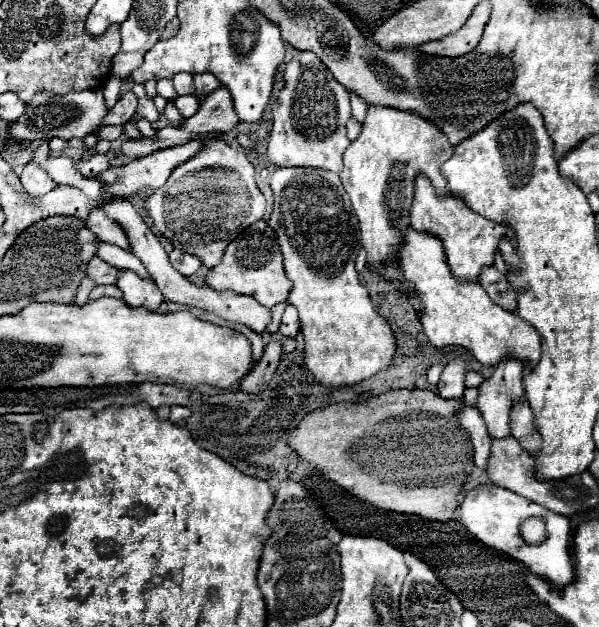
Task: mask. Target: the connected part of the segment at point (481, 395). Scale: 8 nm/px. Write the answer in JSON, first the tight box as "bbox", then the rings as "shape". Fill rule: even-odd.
{"bbox":[476,360,524,440],"shape":[[[504,360],[478,388],[476,408],[484,418],[490,438],[500,440],[510,436],[510,412],[524,398],[522,370],[520,362]]]}

